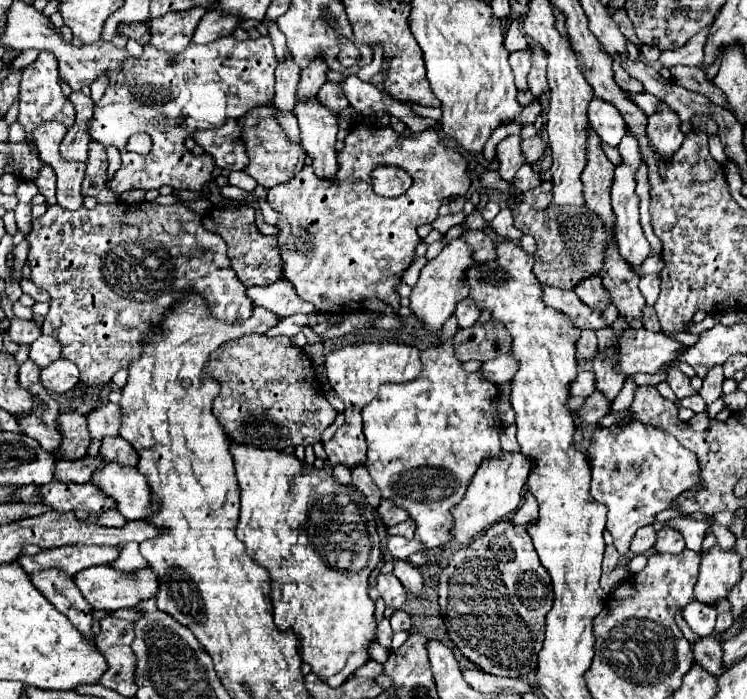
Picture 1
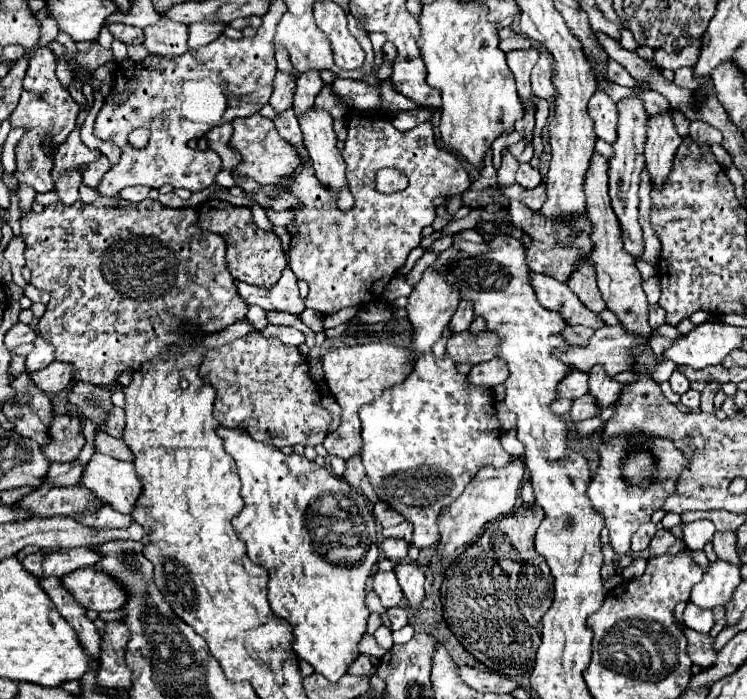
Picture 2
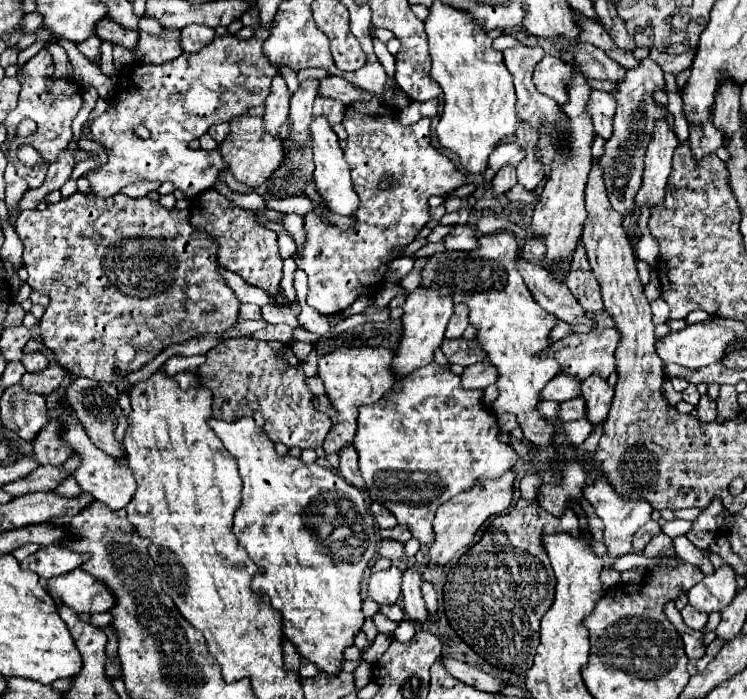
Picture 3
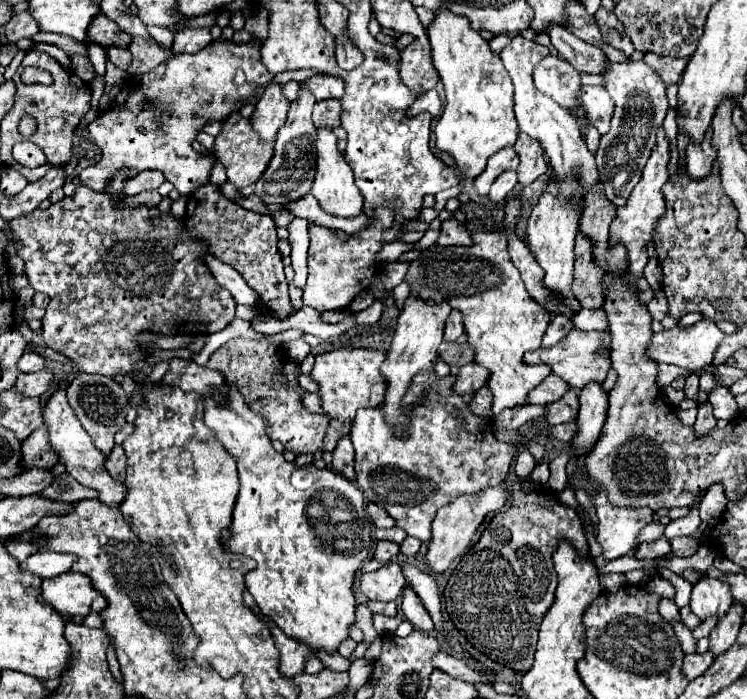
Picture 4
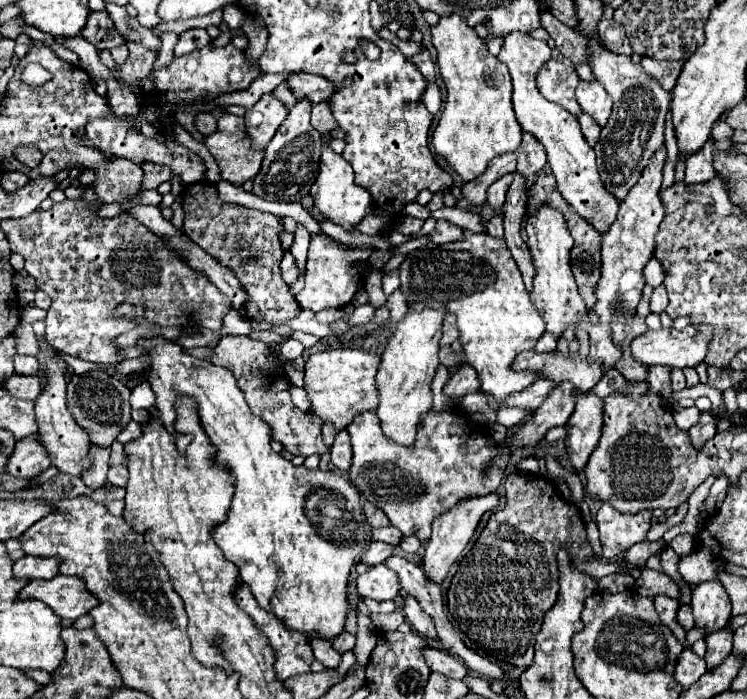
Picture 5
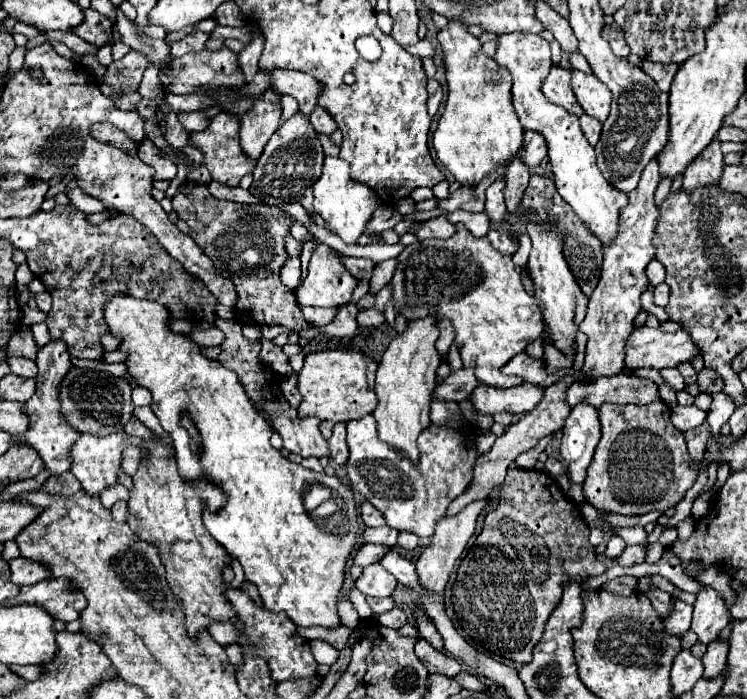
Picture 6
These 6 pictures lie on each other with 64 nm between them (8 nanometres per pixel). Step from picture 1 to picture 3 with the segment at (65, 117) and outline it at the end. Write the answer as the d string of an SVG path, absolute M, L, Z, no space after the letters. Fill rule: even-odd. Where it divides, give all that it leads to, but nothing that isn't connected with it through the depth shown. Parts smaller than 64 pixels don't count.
M40 50L36 56L32 56L18 72L18 80L22 84L22 90L20 90L20 98L18 98L18 106L8 114L8 118L4 120L4 126L6 126L6 144L8 144L8 160L18 168L18 174L28 182L30 188L38 188L42 182L44 182L44 176L46 176L46 168L50 162L56 162L56 156L60 152L64 152L64 148L68 148L70 140L72 140L72 120L74 116L80 112L84 100L82 100L82 86L76 84L76 80L62 80L62 78L56 78L56 80L48 80L50 76L54 76L54 62L52 62L52 56L46 52L46 50ZM22 118L32 118L36 124L38 124L38 132L30 138L20 138L16 136L16 124L22 120ZM20 144L32 144L40 154L42 158L48 162L48 164L38 164L34 168L26 168L24 164L20 164L20 160L16 158L16 148Z

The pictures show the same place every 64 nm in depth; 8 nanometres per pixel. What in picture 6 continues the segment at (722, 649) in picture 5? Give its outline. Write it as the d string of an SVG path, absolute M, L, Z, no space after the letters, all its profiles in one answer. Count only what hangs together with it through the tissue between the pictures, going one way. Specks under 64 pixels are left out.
M714 640L712 644L708 644L706 654L702 656L702 662L704 662L702 678L706 678L706 680L718 678L726 668L726 656L728 656L728 642Z

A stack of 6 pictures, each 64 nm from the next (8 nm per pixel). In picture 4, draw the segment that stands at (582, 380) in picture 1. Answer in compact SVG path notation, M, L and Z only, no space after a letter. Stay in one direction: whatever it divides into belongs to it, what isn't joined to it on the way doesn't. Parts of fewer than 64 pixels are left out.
M550 374L546 380L540 382L540 386L536 386L536 388L528 394L528 404L548 404L548 402L552 402L552 400L562 398L562 394L564 394L568 388L570 388L570 386L568 386L562 378Z

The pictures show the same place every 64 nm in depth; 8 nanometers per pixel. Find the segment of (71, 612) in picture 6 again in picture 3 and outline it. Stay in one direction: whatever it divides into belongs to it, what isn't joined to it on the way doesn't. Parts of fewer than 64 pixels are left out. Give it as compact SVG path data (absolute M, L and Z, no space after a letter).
M82 568L48 580L46 590L58 606L72 608L76 614L108 612L114 606L112 592Z

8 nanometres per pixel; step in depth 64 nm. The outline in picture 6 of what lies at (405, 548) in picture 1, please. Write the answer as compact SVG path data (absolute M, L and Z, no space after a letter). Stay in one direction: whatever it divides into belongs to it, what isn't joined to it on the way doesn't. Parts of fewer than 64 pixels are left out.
M364 544L364 546L358 548L358 552L354 556L354 564L356 566L374 564L374 562L378 562L384 556L384 552L388 552L388 548L382 546L382 544Z

